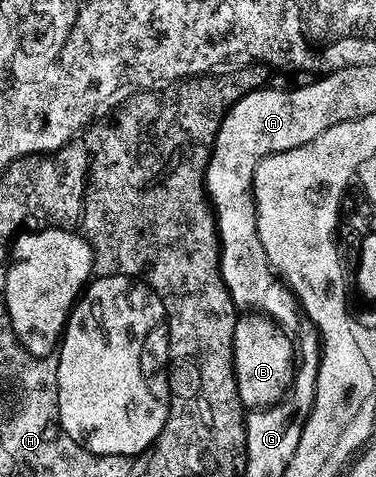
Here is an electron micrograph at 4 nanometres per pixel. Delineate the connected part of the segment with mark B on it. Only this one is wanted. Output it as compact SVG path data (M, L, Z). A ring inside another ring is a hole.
M253 312L234 323L232 329L232 369L238 380L240 405L249 410L267 410L278 405L293 380L293 344L269 318Z

